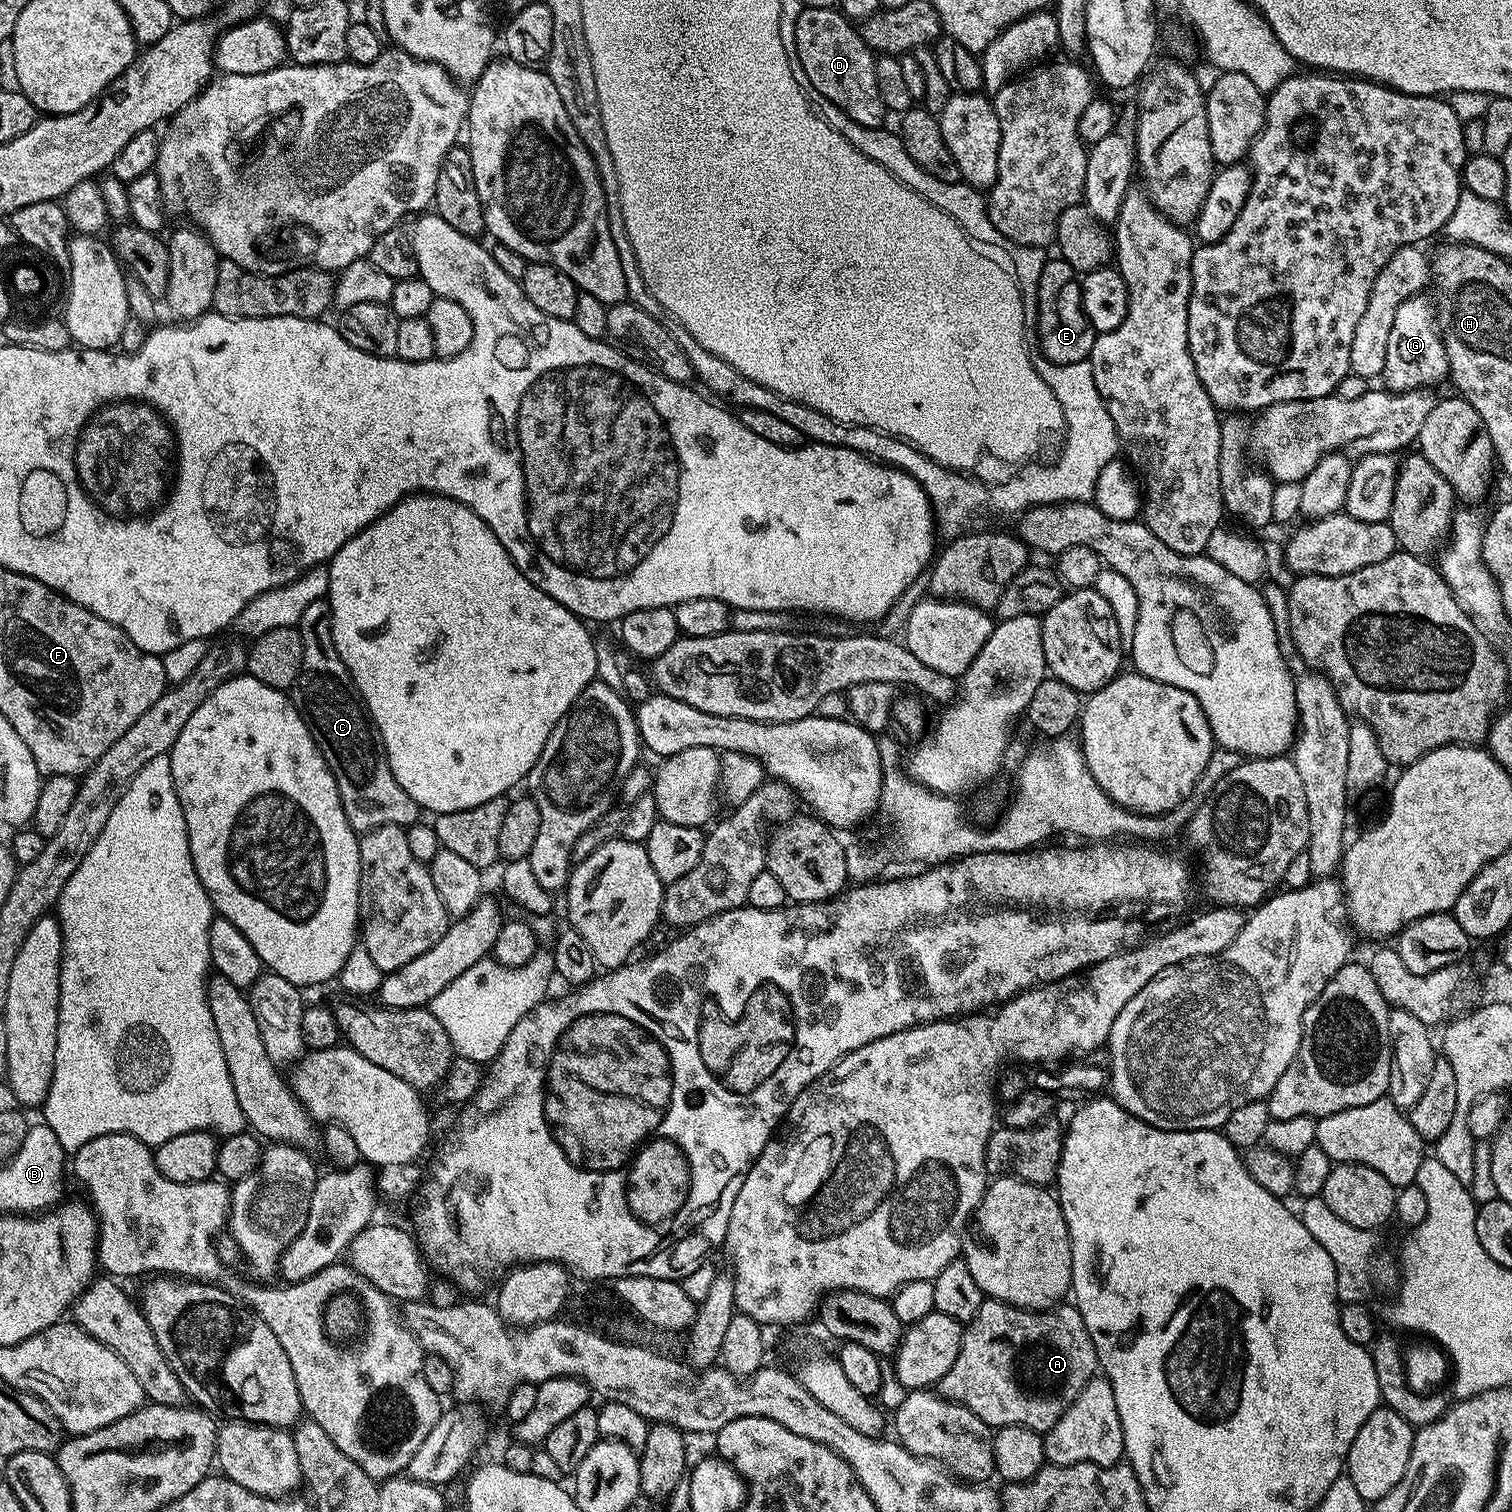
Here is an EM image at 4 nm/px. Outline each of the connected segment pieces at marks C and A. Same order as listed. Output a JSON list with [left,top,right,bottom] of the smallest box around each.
[[290,599,422,834],[938,1298,1098,1434]]

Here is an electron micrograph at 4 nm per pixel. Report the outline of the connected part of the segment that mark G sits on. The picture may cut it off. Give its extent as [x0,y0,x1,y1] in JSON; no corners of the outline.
[1383,295,1449,392]

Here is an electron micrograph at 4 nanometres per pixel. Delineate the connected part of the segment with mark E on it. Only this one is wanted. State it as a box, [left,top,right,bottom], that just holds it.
[1036,258,1097,364]

